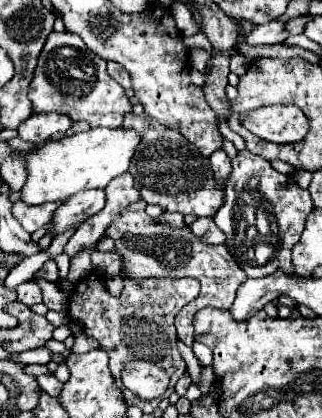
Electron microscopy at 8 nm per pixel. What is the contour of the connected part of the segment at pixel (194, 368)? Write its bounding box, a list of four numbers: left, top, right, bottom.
[178,342,202,386]

